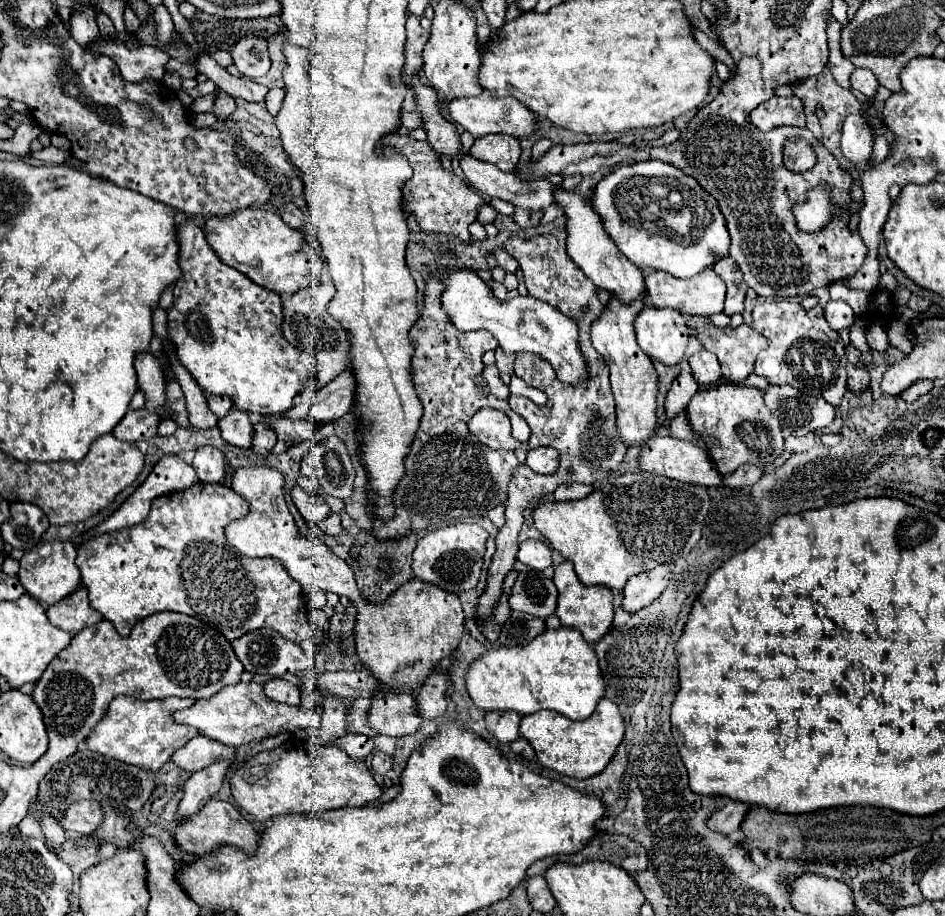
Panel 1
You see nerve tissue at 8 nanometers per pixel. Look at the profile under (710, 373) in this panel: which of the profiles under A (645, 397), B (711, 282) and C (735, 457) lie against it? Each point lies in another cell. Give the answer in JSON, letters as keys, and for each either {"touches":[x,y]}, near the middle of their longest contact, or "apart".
{"A":"apart","B":"apart","C":{"touches":[712,385]}}

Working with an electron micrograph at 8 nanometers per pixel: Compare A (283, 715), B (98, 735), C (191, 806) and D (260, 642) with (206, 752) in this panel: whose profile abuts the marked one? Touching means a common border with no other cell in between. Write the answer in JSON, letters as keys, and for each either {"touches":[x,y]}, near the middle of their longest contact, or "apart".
{"A":{"touches":[217,741]},"B":{"touches":[183,745]},"C":{"touches":[212,763]},"D":"apart"}

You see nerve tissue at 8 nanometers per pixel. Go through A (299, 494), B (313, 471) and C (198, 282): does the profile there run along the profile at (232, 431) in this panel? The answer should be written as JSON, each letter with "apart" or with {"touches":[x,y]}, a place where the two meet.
{"A":"apart","B":"apart","C":{"touches":[243,411]}}

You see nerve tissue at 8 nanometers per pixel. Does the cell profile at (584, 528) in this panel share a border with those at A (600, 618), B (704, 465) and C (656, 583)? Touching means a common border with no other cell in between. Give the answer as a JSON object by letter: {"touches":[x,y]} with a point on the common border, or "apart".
{"A":{"touches":[584,583]},"B":{"touches":[674,479]},"C":{"touches":[644,571]}}

